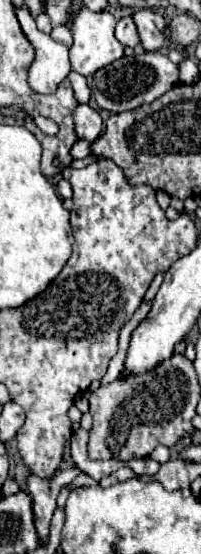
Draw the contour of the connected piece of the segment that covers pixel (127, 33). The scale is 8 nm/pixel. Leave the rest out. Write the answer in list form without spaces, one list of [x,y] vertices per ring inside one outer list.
[[[123,17],[117,27],[115,27],[115,37],[119,39],[121,45],[129,45],[129,47],[137,47],[139,45],[139,35],[137,35],[137,27],[133,23],[131,17]]]

